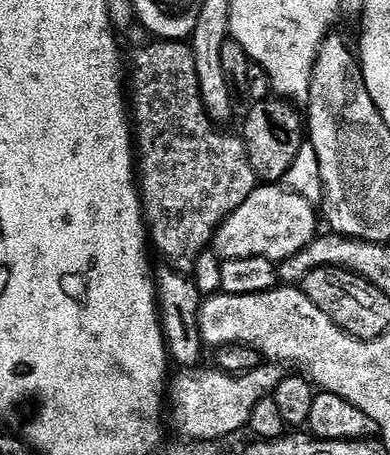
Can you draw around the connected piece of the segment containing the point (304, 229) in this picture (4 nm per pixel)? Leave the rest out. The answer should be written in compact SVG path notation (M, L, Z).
M259 185L254 188L253 191L247 194L246 198L242 200L242 204L235 209L230 216L226 218L221 225L218 226L218 230L214 233L214 238L212 240L212 250L215 255L218 256L219 260L223 259L251 259L252 257L260 257L261 259L268 259L271 261L281 261L292 257L296 253L300 253L300 249L304 249L316 236L319 234L320 228L318 228L318 219L320 223L320 215L316 212L315 204L308 202L304 196L298 195L292 190L287 189L282 185Z

